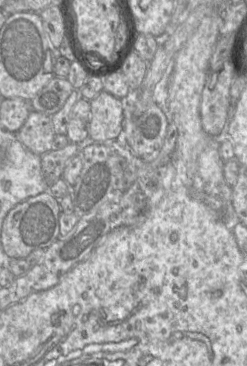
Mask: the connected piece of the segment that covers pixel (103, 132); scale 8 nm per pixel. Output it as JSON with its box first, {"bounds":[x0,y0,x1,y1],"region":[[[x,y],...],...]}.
{"bounds":[89,91,125,143],"region":[[[101,91],[91,104],[89,139],[104,143],[122,139],[125,118],[125,100]]]}

